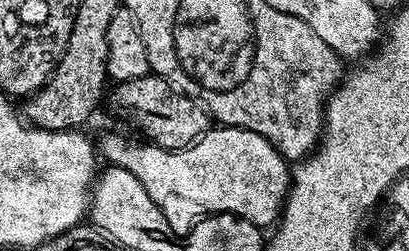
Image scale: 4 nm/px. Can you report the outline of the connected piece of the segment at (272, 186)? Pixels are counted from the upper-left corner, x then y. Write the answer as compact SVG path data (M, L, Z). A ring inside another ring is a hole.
M211 127L198 141L186 145L184 149L163 149L160 145L139 141L130 141L119 133L107 133L97 141L97 149L108 166L129 171L137 183L149 191L149 199L157 203L175 233L186 235L196 223L217 213L231 213L260 227L271 227L278 222L287 190L291 188L292 170L283 156L261 135L248 129Z

